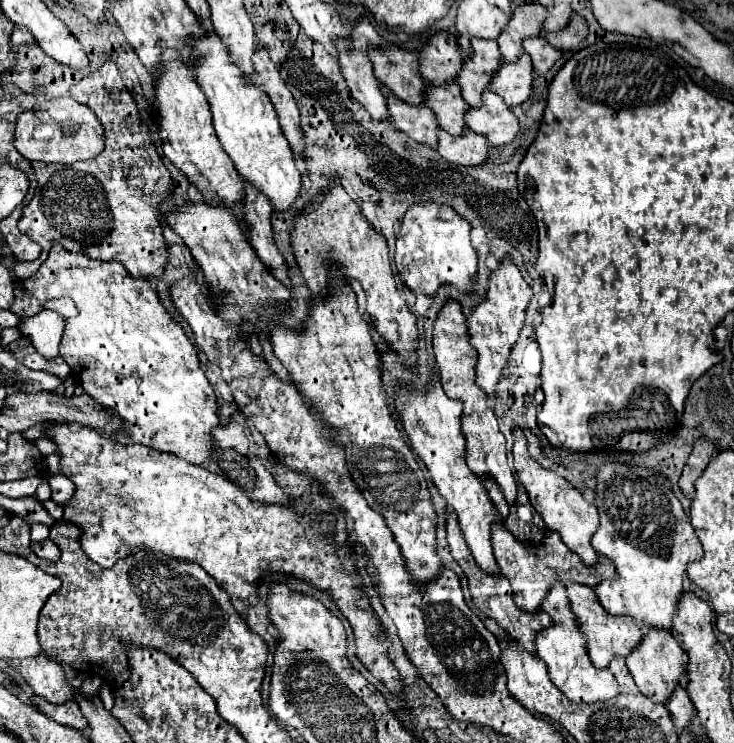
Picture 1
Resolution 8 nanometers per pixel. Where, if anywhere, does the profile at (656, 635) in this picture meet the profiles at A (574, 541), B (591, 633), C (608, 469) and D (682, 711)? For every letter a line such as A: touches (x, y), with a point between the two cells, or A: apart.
A: apart
B: touches (637, 643)
C: touches (659, 628)
D: touches (673, 692)

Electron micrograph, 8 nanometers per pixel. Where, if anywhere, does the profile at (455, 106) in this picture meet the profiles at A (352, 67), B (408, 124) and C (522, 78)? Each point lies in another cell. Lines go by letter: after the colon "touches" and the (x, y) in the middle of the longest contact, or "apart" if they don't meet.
A: apart
B: touches (433, 114)
C: apart

